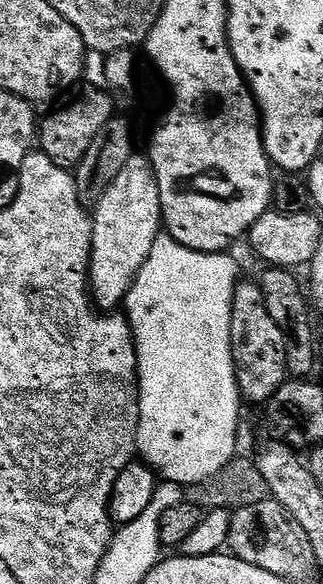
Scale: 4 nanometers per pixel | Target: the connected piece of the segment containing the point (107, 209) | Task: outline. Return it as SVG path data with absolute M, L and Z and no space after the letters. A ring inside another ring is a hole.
M134 154L127 158L127 166L119 170L119 178L111 182L107 194L92 209L93 249L89 263L89 291L93 303L102 313L109 314L124 305L155 238L162 235L161 199L155 170L148 155Z

